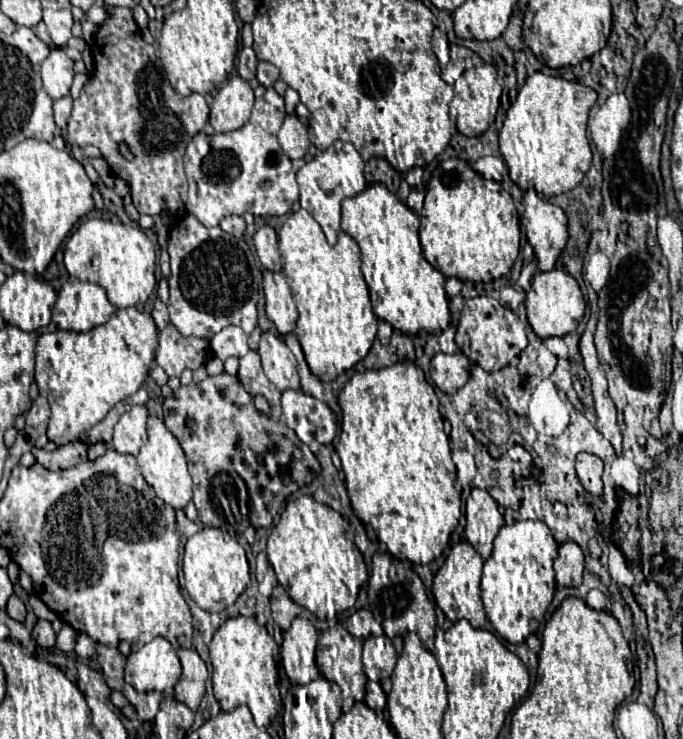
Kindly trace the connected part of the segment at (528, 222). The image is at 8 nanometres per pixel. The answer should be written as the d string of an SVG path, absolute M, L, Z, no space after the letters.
M535 190L525 192L523 204L523 226L527 240L535 250L539 270L549 272L555 268L555 262L569 240L567 216L559 206L539 198Z

